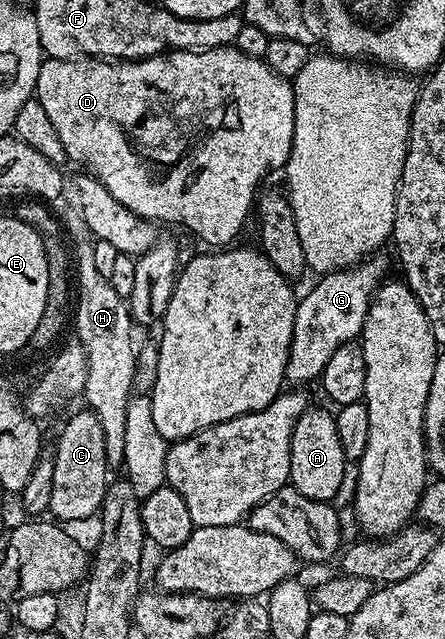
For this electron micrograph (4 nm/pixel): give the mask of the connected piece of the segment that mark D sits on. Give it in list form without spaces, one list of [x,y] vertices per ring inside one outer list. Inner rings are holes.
[[[234,45],[218,47],[208,51],[168,51],[162,55],[151,55],[147,59],[128,59],[126,61],[106,61],[90,57],[77,59],[44,58],[37,73],[37,85],[34,98],[41,101],[41,109],[53,121],[57,134],[61,137],[61,145],[65,145],[65,153],[73,164],[80,163],[82,170],[92,175],[125,209],[137,213],[142,219],[150,219],[156,224],[180,223],[188,227],[197,238],[211,249],[223,249],[234,244],[235,239],[243,231],[247,218],[252,218],[253,208],[257,203],[259,182],[270,171],[286,168],[287,158],[293,145],[293,125],[295,124],[295,89],[292,80],[277,77],[269,65],[257,57],[249,57],[241,53]]]

